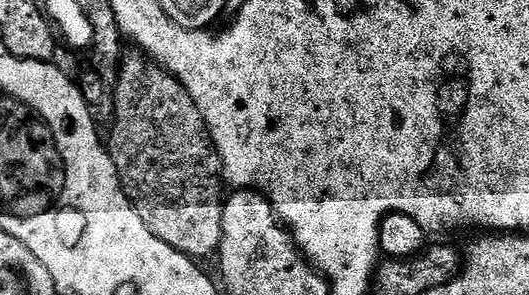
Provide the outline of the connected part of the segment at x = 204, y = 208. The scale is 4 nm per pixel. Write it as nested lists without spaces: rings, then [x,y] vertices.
[[[134,49],[131,55],[126,55],[120,59],[120,66],[116,71],[116,82],[114,84],[114,117],[109,124],[110,139],[108,135],[108,150],[112,161],[118,170],[118,179],[122,182],[122,190],[130,198],[130,203],[136,209],[136,213],[140,213],[140,221],[144,221],[144,225],[148,225],[148,229],[156,237],[160,237],[160,241],[164,241],[164,245],[172,245],[172,249],[176,249],[180,253],[190,256],[195,261],[203,261],[215,254],[222,240],[222,205],[224,202],[224,188],[222,175],[222,159],[218,156],[218,152],[214,150],[214,143],[210,140],[210,133],[202,116],[200,108],[192,101],[192,97],[184,89],[184,85],[175,75],[165,71],[159,63],[155,63],[149,55]]]

